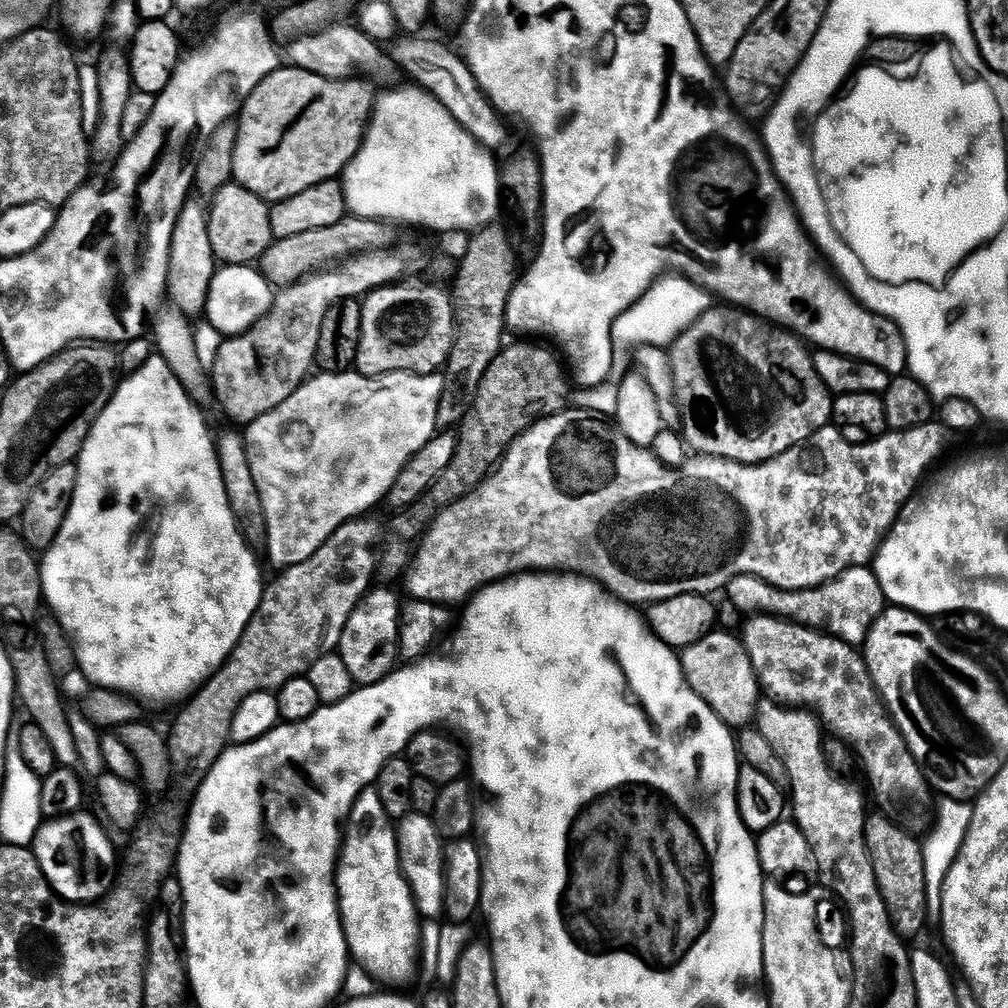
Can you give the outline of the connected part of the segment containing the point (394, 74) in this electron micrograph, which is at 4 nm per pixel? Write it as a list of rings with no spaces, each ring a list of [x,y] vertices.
[[[340,24],[337,28],[326,28],[317,34],[309,34],[291,41],[292,49],[288,52],[289,58],[292,59],[289,60],[291,67],[301,68],[310,74],[318,74],[322,78],[331,80],[367,78],[377,85],[379,85],[378,83],[392,84],[388,86],[400,84],[398,83],[400,76],[402,77],[400,65],[389,53],[387,56],[380,49],[383,47],[377,41],[371,40],[359,26],[352,25],[351,28],[348,24]]]

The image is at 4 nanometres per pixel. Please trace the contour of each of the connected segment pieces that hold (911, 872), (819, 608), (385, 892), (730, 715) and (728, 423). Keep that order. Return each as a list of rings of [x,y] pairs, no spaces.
[[[883,814],[875,815],[869,815],[864,822],[866,846],[880,893],[886,902],[886,910],[889,914],[898,914],[898,920],[892,920],[894,930],[901,940],[911,942],[923,930],[924,924],[929,923],[924,850],[921,841],[913,833],[901,828]]]
[[[868,566],[851,568],[842,573],[837,580],[797,592],[776,588],[767,584],[765,580],[759,580],[757,576],[739,576],[728,584],[726,595],[729,602],[740,612],[779,616],[791,620],[794,624],[815,628],[818,632],[834,636],[853,646],[863,645],[869,630],[886,607],[882,586],[875,571]]]
[[[375,787],[365,788],[356,800],[356,805],[352,807],[352,815],[348,817],[346,825],[346,835],[342,840],[340,858],[336,870],[336,891],[340,897],[340,920],[344,923],[344,937],[348,940],[349,953],[373,976],[376,980],[381,980],[384,984],[408,984],[418,974],[418,961],[421,959],[421,927],[422,917],[417,911],[416,898],[413,896],[412,887],[403,870],[400,868],[399,846],[397,844],[397,829],[394,827],[393,817],[388,815],[383,808],[383,800]]]
[[[713,630],[709,636],[702,638],[694,646],[679,653],[680,667],[684,670],[686,682],[718,714],[722,723],[733,730],[743,730],[756,719],[756,707],[762,699],[760,679],[756,676],[750,662],[743,639],[739,635],[731,636],[728,632]]]
[[[735,306],[720,307],[724,308],[712,308],[709,312],[708,309],[701,311],[695,322],[670,346],[672,369],[674,370],[674,390],[682,418],[683,441],[692,452],[694,450],[696,454],[704,458],[733,460],[739,464],[765,464],[767,460],[773,460],[786,454],[786,450],[799,448],[809,443],[821,430],[829,427],[832,420],[834,396],[824,385],[822,378],[818,378],[818,370],[814,370],[812,352],[793,333]]]

